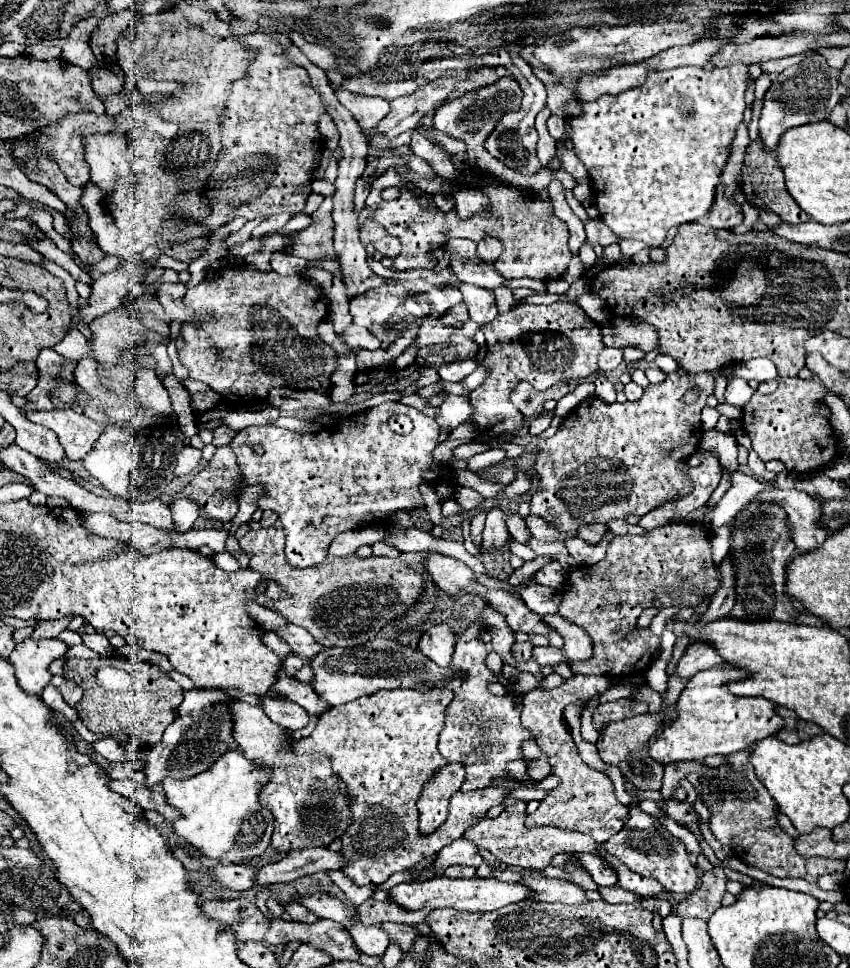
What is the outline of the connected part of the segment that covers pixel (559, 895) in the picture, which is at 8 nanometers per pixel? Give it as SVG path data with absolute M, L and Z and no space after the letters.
M536 876L522 880L530 890L532 898L540 902L560 902L560 904L584 904L588 902L586 892L568 880L560 878L546 878L546 876Z

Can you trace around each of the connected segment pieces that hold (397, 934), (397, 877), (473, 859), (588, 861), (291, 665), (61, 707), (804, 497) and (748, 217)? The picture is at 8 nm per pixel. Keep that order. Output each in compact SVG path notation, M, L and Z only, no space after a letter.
M384 924L382 930L396 942L400 942L400 948L408 952L408 946L412 946L412 938L418 938L418 932L408 924Z
M409 871L402 872L402 873L395 873L391 875L390 878L386 882L375 886L376 888L375 891L378 891L378 890L389 891L395 885L402 882L409 882L411 880L412 880L412 875Z
M458 838L456 842L444 846L438 852L438 860L430 868L424 868L422 872L414 872L414 882L434 878L438 874L436 870L446 870L448 866L454 866L454 864L478 868L482 864L482 856L480 856L480 850L476 848L476 844L472 844L466 838Z
M576 854L576 856L580 858L580 862L584 862L584 868L590 870L598 886L614 886L618 882L618 874L602 856L598 854Z
M293 652L289 654L289 657L284 660L285 673L290 677L294 677L296 672L304 666L305 661Z
M48 684L46 688L44 688L44 692L40 692L40 698L52 708L52 710L56 710L56 712L62 712L70 722L74 722L76 718L78 718L78 714L76 714L76 710L74 708L70 708L64 700L62 700L62 694L60 694L60 690L56 688L56 686L52 686L52 684Z
M764 490L756 494L754 502L776 502L782 506L788 514L788 520L794 530L794 542L796 548L802 554L818 550L820 542L824 544L828 532L820 530L820 506L816 506L816 500L810 498L806 492L800 490Z
M748 202L742 206L744 210L744 222L740 226L734 226L730 230L736 234L745 234L748 230L752 230L752 224L758 222L758 210L754 206L750 206Z

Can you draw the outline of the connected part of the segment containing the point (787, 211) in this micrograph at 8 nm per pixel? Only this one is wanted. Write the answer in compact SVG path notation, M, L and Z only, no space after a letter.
M760 138L752 140L746 148L744 166L742 166L742 194L746 196L746 200L750 204L776 212L784 222L794 224L794 222L806 222L808 220L808 214L804 214L800 210L800 206L794 202L794 198L786 190L786 182L784 182L784 174L782 174L776 150L770 150L770 152L764 150L764 142Z

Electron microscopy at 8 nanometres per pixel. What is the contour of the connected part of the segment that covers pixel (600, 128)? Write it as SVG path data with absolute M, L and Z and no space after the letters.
M732 64L732 66L726 66L726 68L718 68L718 70L680 66L680 68L674 68L674 70L666 70L664 74L648 74L644 86L638 86L636 90L628 90L626 94L606 94L606 96L598 98L596 102L582 104L586 114L578 116L578 118L570 118L566 122L566 132L570 134L570 140L574 144L574 152L584 162L584 166L588 170L588 176L592 180L590 182L592 200L598 204L602 220L620 238L634 238L634 240L642 240L644 244L650 244L650 246L660 246L670 228L692 222L692 220L696 220L698 216L706 214L712 208L712 204L714 204L714 186L718 184L722 168L726 166L726 160L730 156L730 142L734 140L736 128L742 122L742 112L746 108L746 102L744 102L746 84L748 84L748 66L746 64Z

